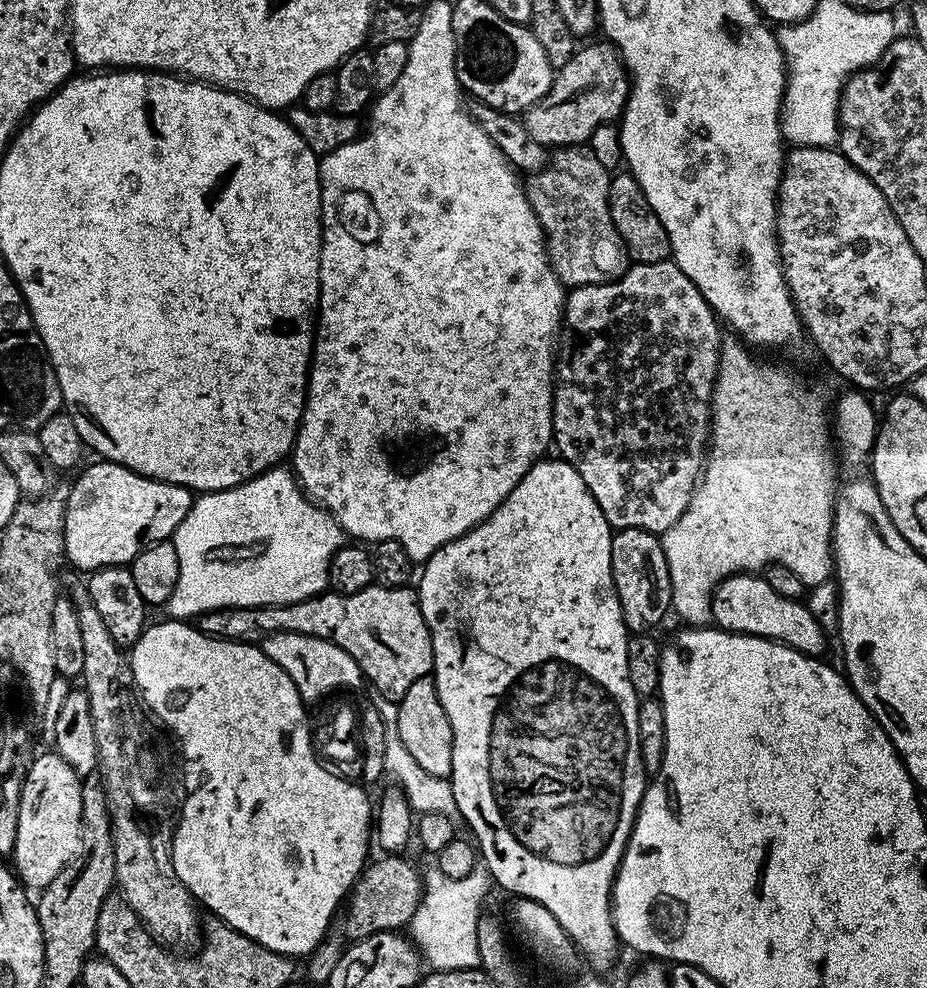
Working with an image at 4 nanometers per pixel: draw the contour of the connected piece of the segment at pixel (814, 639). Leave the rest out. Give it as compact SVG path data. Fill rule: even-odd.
M737 574L724 579L712 593L712 620L715 627L726 632L777 640L807 656L819 657L826 639L824 629L814 614L810 614L807 603L782 598L782 594L777 594L760 574Z

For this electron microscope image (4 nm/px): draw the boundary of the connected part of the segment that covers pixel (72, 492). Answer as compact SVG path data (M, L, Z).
M96 462L92 464L68 488L68 505L64 511L64 551L63 555L76 569L91 574L98 568L115 568L131 565L132 560L147 544L166 540L176 532L178 522L186 518L194 499L193 489L180 484L167 484L152 480L149 476L139 476L121 464Z

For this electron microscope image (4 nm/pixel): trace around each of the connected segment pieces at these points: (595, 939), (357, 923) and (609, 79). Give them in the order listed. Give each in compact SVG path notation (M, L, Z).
M541 458L537 460L532 465L530 471L524 475L522 482L518 482L518 486L514 486L514 490L510 490L508 497L481 524L474 526L466 534L446 542L446 546L442 546L432 557L423 561L422 568L424 568L424 573L420 576L418 595L420 597L422 618L426 618L426 626L430 630L430 638L432 639L432 670L430 675L436 684L438 698L442 702L442 710L446 710L446 718L450 718L450 730L454 730L454 766L452 767L452 775L450 777L454 801L457 802L461 821L464 824L468 823L469 830L473 832L471 835L474 837L474 843L479 855L482 857L483 867L495 883L497 880L506 891L513 892L513 897L533 900L542 906L546 906L546 910L550 910L550 914L554 914L554 918L558 918L562 930L575 944L576 951L580 953L586 964L592 967L589 969L604 970L600 968L608 968L615 962L616 948L618 949L616 927L612 921L612 883L616 880L616 871L620 865L624 848L628 844L628 835L632 832L632 827L636 821L636 811L640 808L646 787L646 773L642 766L640 751L638 750L638 710L640 709L640 700L637 697L634 686L630 686L628 667L626 666L630 633L628 627L624 624L622 606L618 602L618 594L614 590L614 582L612 581L612 538L614 530L606 522L606 518L602 514L602 506L598 506L598 502L594 502L594 494L590 494L590 490L586 490L586 482L582 482L582 474L578 474L578 470L574 470L574 466L570 466L565 460L559 458L548 459Z
M384 854L381 860L373 859L360 873L346 900L348 913L344 916L342 932L349 941L364 940L379 932L394 932L411 923L414 910L418 910L424 893L424 877L421 869L416 869L400 854Z
M601 42L601 44L588 44L585 48L583 45L577 47L574 58L570 58L566 66L555 69L550 90L537 104L530 106L527 112L523 113L522 119L526 130L530 130L534 142L542 142L542 146L546 149L559 150L584 146L594 134L594 130L598 130L598 126L619 121L624 108L628 105L629 87L628 69L625 68L615 44Z

